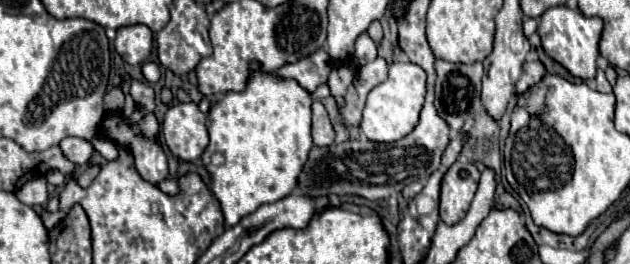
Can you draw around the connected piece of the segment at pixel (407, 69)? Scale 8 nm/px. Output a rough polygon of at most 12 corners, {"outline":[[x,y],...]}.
{"outline":[[394,61],[368,93],[362,133],[394,143],[418,123],[426,71]]}

